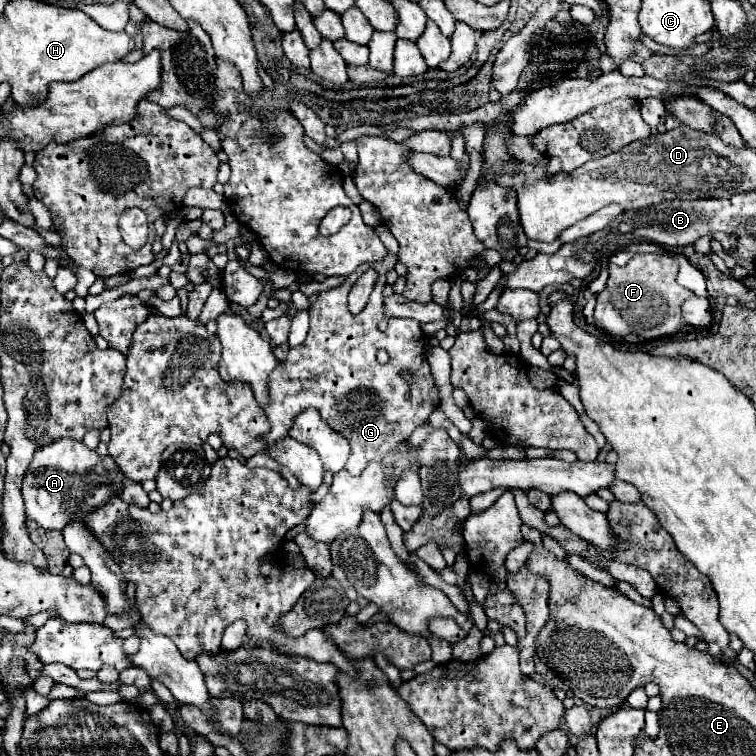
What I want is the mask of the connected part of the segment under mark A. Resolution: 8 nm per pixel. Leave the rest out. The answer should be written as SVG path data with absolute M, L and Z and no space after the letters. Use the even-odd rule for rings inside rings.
M59 438L35 452L35 458L29 464L23 480L27 518L35 520L45 530L61 532L67 524L73 524L75 520L83 522L95 508L107 504L107 500L113 496L119 496L125 474L109 454L97 454L97 450L87 448L83 440Z

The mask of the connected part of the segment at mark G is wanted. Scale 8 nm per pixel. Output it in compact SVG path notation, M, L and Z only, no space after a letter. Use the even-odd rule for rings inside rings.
M391 252L379 262L363 262L343 284L317 296L315 304L309 308L311 328L305 342L291 348L285 362L279 362L269 374L271 404L265 408L265 414L271 430L267 434L267 448L287 438L295 416L309 406L315 406L321 420L347 438L351 456L359 458L363 468L371 460L381 460L397 444L407 442L415 428L429 424L431 412L439 408L439 390L435 388L425 358L425 338L419 322L387 318L383 312L385 276L395 264L397 256ZM367 268L377 270L379 278L363 312L351 314L347 310L347 294ZM379 348L389 352L389 364L379 364L375 360ZM401 366L411 366L411 372L417 374L417 382L405 382L399 376Z

